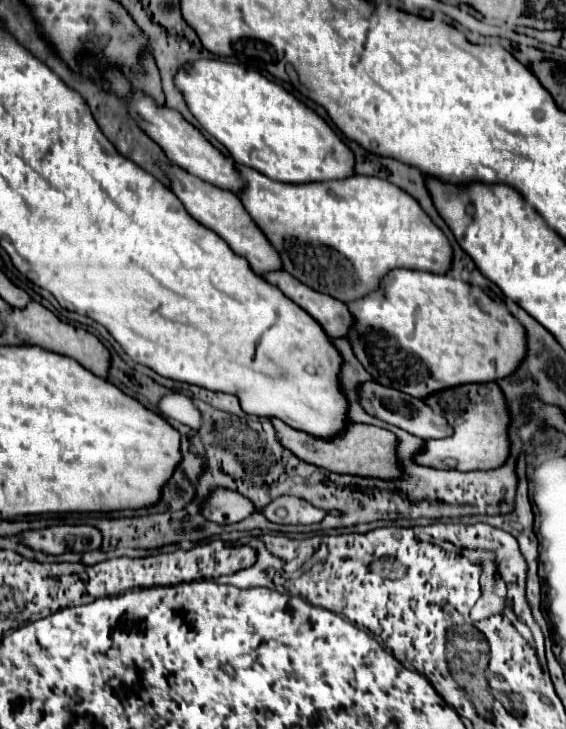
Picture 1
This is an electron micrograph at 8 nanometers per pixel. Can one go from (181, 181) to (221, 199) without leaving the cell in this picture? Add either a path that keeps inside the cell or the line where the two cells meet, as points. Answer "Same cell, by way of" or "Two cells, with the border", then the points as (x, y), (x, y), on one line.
Same cell, by way of (201, 187)

